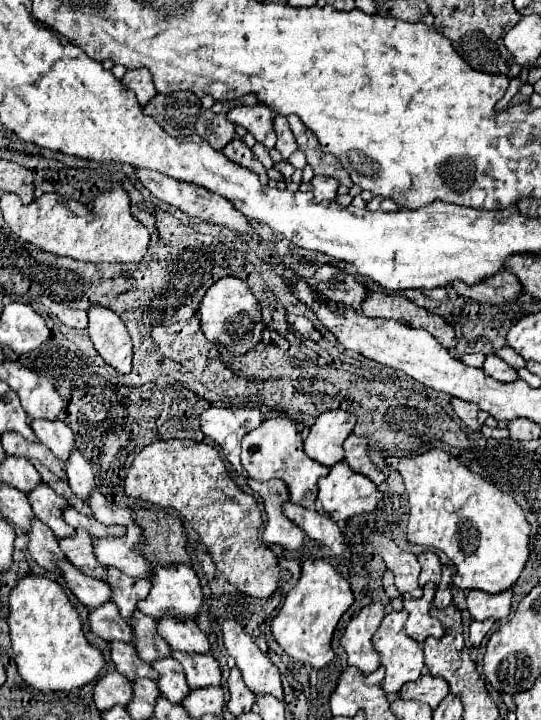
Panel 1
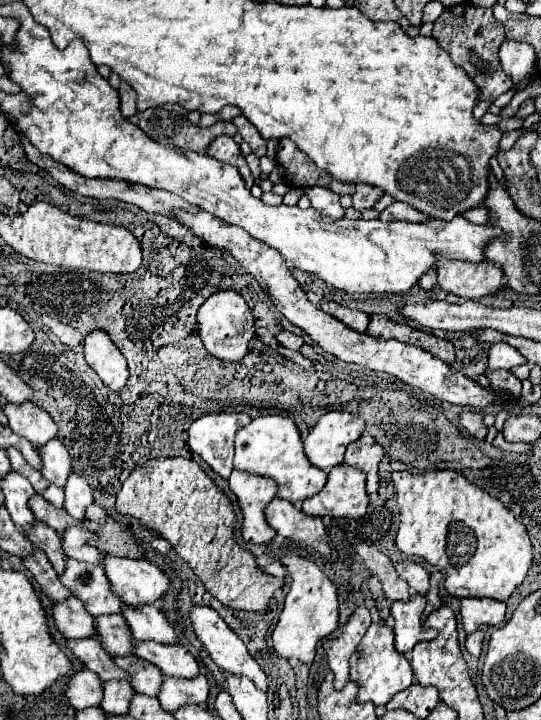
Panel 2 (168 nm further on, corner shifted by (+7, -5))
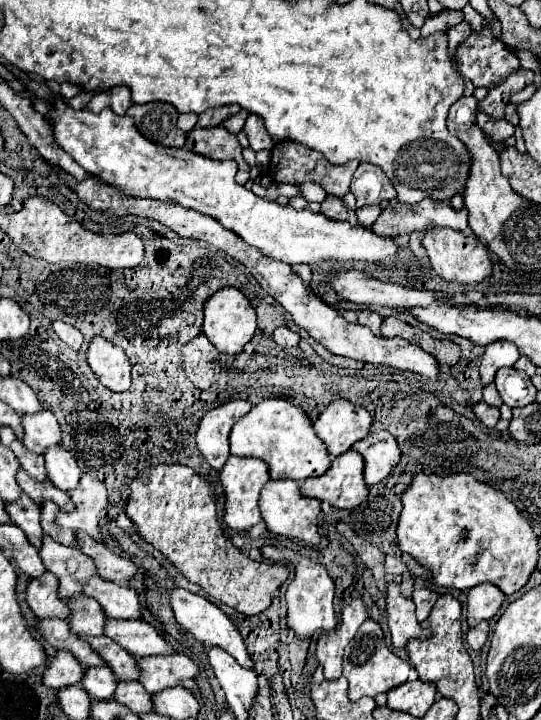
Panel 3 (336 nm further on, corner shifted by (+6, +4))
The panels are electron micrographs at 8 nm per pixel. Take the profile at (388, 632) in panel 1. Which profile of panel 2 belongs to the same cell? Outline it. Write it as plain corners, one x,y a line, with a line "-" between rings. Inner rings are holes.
371,624
369,630
365,632
363,640
357,646
355,656
351,658
351,668
349,668
349,680
359,684
357,692
357,702
373,702
373,704
387,704
397,692
405,690
413,682
413,670
409,660
399,654
393,646
393,630
387,624

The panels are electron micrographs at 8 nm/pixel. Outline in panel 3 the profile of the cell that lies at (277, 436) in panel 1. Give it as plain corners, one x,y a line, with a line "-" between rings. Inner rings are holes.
266,399
250,409
234,427
230,433
230,453
238,457
256,457
268,463
270,477
274,481
278,479
294,479
304,481
308,477
318,477
328,471
330,455
324,453
322,441
318,441
310,419
306,413
286,403
284,399

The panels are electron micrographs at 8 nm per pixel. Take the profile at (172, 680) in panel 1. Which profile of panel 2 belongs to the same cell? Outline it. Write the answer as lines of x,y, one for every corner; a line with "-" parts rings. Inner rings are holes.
133,654
129,656
111,656
111,660
123,668
131,676
131,686
139,694
147,696
157,696
157,690
163,682
163,674
157,666
151,666
143,658
137,658

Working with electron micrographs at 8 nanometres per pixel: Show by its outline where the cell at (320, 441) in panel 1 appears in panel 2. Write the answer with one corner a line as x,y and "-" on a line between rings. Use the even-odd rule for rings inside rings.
327,412
305,440
305,454
313,466
331,470
343,462
345,448
365,430
365,420
349,412

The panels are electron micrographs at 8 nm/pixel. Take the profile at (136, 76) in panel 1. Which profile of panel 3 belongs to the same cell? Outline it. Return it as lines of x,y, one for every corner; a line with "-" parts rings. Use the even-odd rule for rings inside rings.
120,85
116,89
106,89
104,93
96,93
92,97
92,101
84,107
88,111
102,111
104,107
110,107
114,113
118,115
124,115
126,109
132,105
132,99
130,99
130,89

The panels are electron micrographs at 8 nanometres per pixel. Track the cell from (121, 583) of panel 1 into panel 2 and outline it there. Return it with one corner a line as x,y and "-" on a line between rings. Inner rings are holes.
65,558
65,570
59,574
59,580
73,592
75,598
83,602
91,616
119,614
121,600
111,594
103,566

